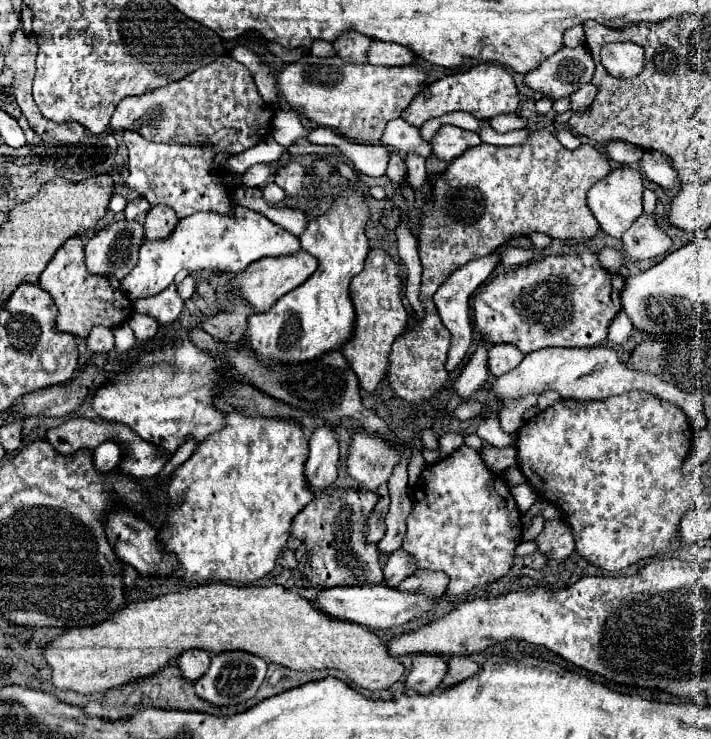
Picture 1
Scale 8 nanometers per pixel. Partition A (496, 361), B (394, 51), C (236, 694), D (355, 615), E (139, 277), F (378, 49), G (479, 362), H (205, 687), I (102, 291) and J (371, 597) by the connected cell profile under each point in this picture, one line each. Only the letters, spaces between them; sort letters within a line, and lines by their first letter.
A
B F
C H
D J
E
G
I

